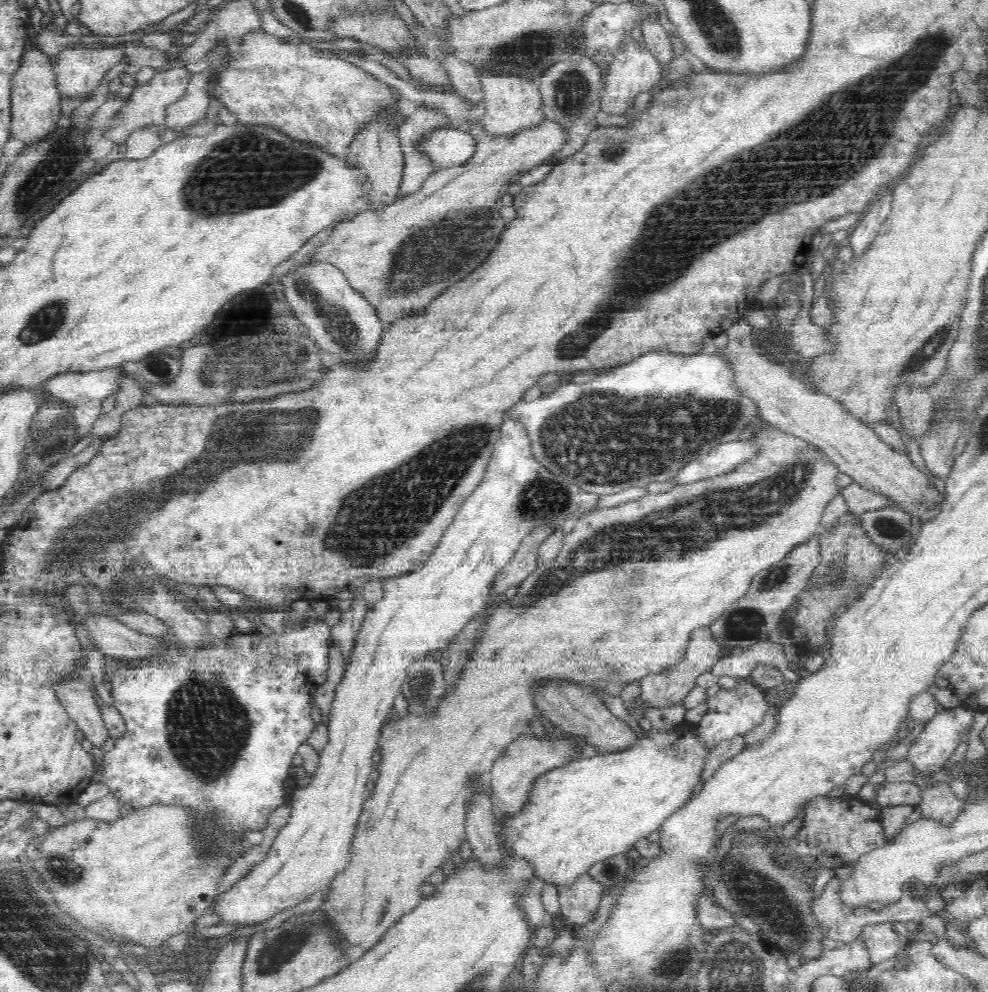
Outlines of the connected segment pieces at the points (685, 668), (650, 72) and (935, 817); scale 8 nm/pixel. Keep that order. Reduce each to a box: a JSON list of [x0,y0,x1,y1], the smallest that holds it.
[[624,629,720,722],[600,40,662,118],[919,783,967,829]]

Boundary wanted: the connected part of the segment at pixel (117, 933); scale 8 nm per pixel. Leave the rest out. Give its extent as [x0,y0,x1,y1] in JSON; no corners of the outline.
[29,805,223,948]

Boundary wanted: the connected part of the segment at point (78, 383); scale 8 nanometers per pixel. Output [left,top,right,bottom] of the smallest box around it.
[47,369,130,438]

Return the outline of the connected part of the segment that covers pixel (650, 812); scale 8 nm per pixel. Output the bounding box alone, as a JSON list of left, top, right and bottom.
[495,723,708,888]

